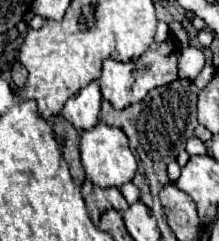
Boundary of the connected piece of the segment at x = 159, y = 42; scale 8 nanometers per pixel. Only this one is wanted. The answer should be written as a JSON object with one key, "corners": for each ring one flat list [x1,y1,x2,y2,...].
{"corners":[[159,22,155,42,143,56,139,56,137,60,131,60,131,62,115,62,109,58,103,60,103,74,99,78,103,98,109,100,113,104,113,108,117,108,117,110,127,108,129,104,141,102,153,88,165,86,177,78,179,54,181,54,179,44,177,44,175,36,171,34,169,26,165,22]]}

